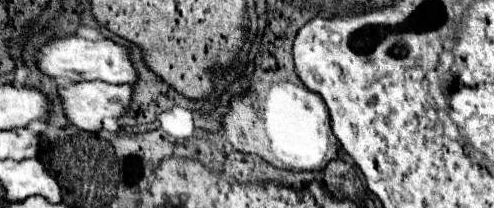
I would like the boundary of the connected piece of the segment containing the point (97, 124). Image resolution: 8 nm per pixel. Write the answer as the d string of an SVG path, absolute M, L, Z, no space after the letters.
M81 81L67 89L61 87L59 93L63 97L63 107L65 107L65 115L67 115L69 123L73 123L85 131L99 131L103 125L103 119L107 119L107 117L121 119L129 113L129 105L135 95L135 89L131 85L109 85L103 81Z

